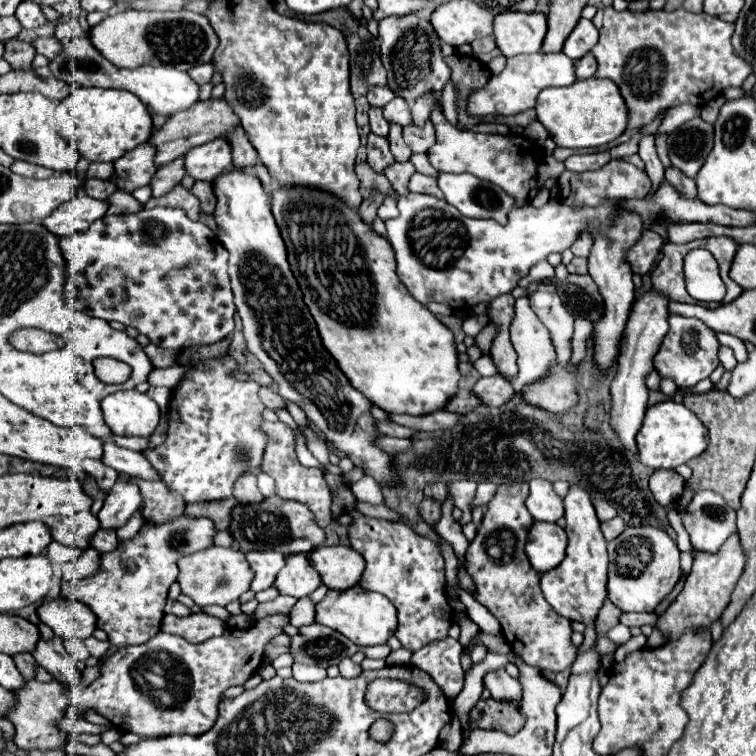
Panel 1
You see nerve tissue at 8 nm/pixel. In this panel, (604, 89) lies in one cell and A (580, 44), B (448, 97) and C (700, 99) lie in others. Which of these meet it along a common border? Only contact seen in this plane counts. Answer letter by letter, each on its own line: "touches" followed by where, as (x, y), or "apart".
A: apart
B: apart
C: touches (619, 93)

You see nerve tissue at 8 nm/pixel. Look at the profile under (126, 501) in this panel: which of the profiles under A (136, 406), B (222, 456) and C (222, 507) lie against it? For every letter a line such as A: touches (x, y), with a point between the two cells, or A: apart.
A: apart
B: apart
C: apart

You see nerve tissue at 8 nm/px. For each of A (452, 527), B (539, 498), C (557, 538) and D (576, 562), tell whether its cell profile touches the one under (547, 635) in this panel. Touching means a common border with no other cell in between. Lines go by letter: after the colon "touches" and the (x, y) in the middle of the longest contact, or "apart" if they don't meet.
A: touches (465, 555)
B: touches (525, 504)
C: touches (525, 552)
D: touches (549, 603)

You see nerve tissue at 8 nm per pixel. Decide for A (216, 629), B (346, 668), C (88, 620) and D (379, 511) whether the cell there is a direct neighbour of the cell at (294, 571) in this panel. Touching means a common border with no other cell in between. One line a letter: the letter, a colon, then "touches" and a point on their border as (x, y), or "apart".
A: apart
B: apart
C: apart
D: apart

